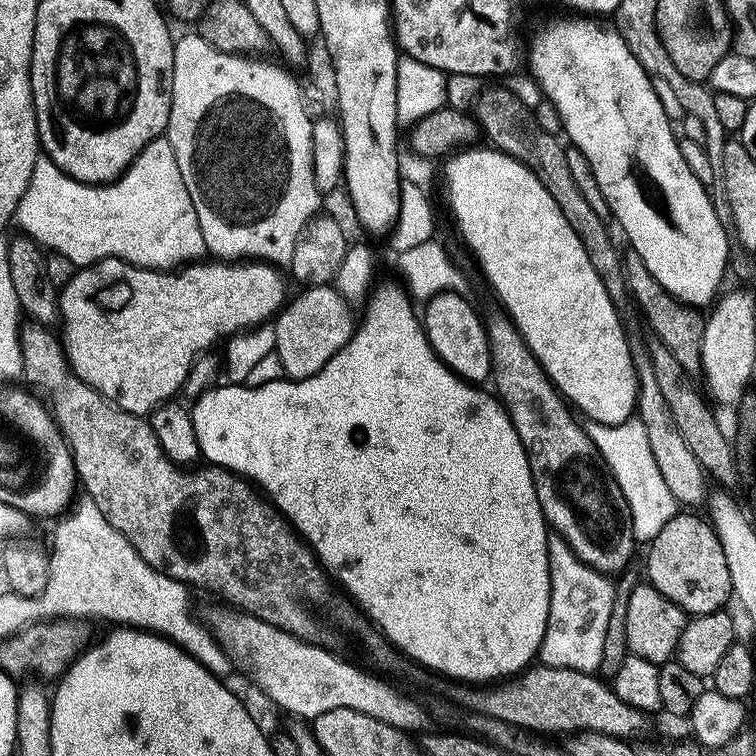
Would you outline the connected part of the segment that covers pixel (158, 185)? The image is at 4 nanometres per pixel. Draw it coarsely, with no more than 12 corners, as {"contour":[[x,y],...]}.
{"contour":[[174,146],[110,184],[34,166],[15,223],[77,269],[208,252]]}

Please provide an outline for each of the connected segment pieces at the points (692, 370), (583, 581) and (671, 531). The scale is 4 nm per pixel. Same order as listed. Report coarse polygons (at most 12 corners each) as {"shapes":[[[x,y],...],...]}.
{"shapes":[[[625,253],[629,292],[690,376],[703,371],[705,319],[673,298],[639,254]],[[548,537],[552,601],[539,663],[596,674],[614,594]],[[682,512],[651,541],[653,588],[685,615],[733,597],[711,523]]]}

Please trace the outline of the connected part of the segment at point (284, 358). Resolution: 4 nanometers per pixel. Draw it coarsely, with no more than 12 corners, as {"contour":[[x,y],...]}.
{"contour":[[312,286],[274,320],[274,356],[294,381],[351,342],[353,309]]}

